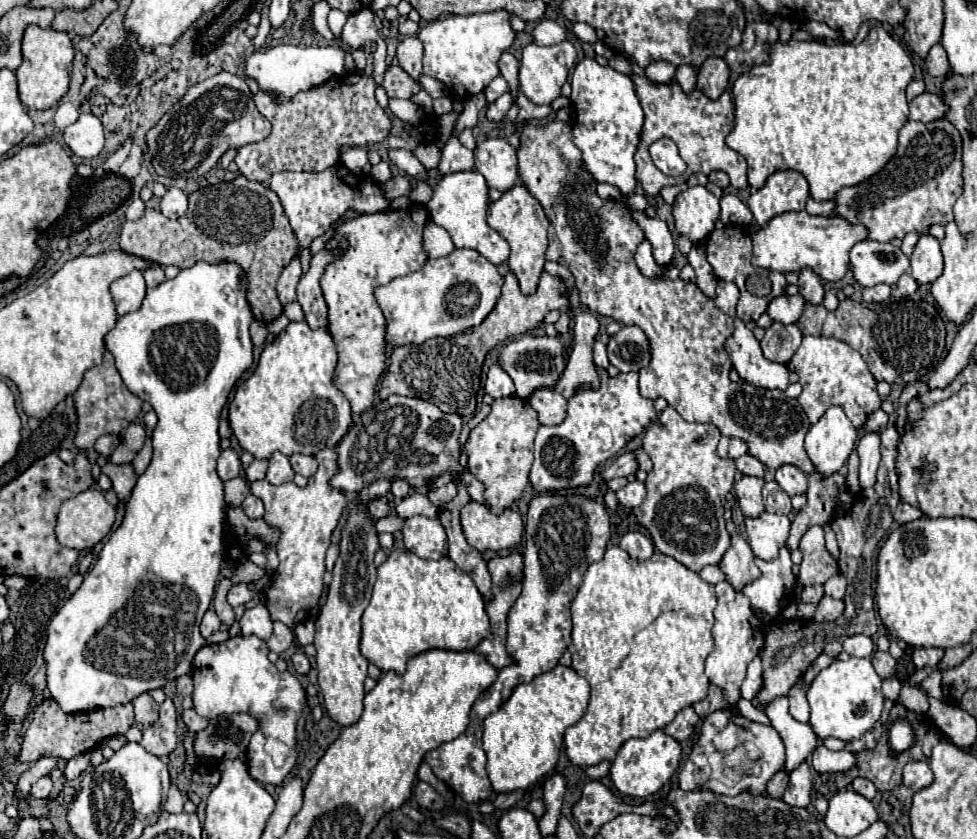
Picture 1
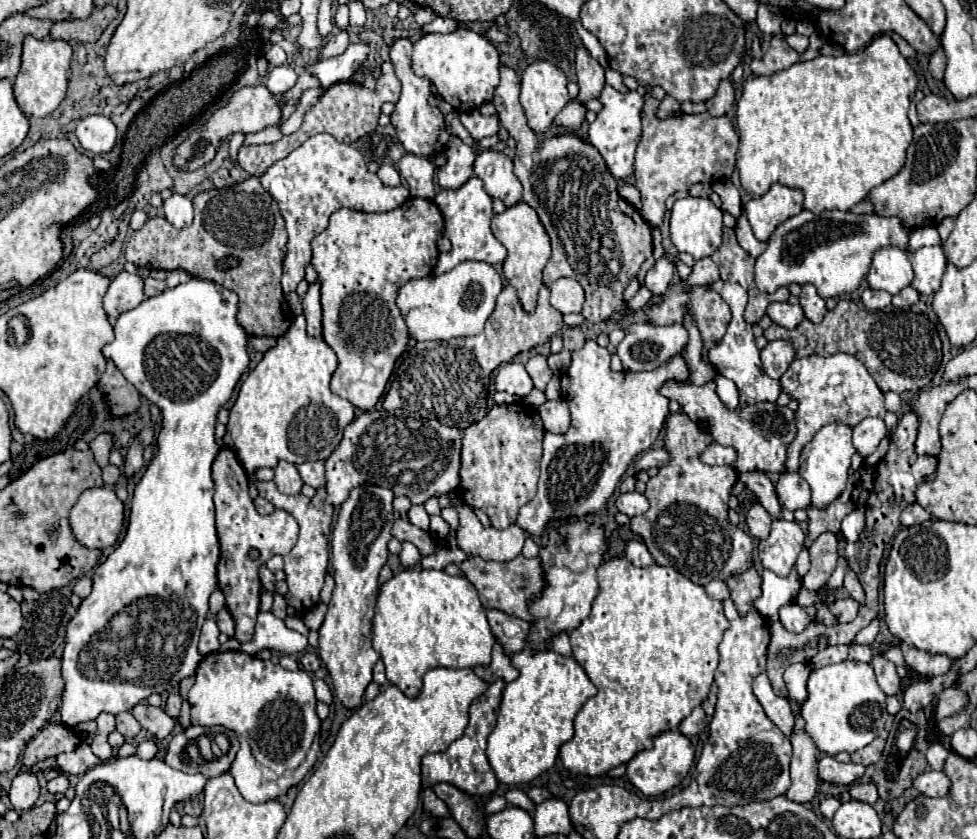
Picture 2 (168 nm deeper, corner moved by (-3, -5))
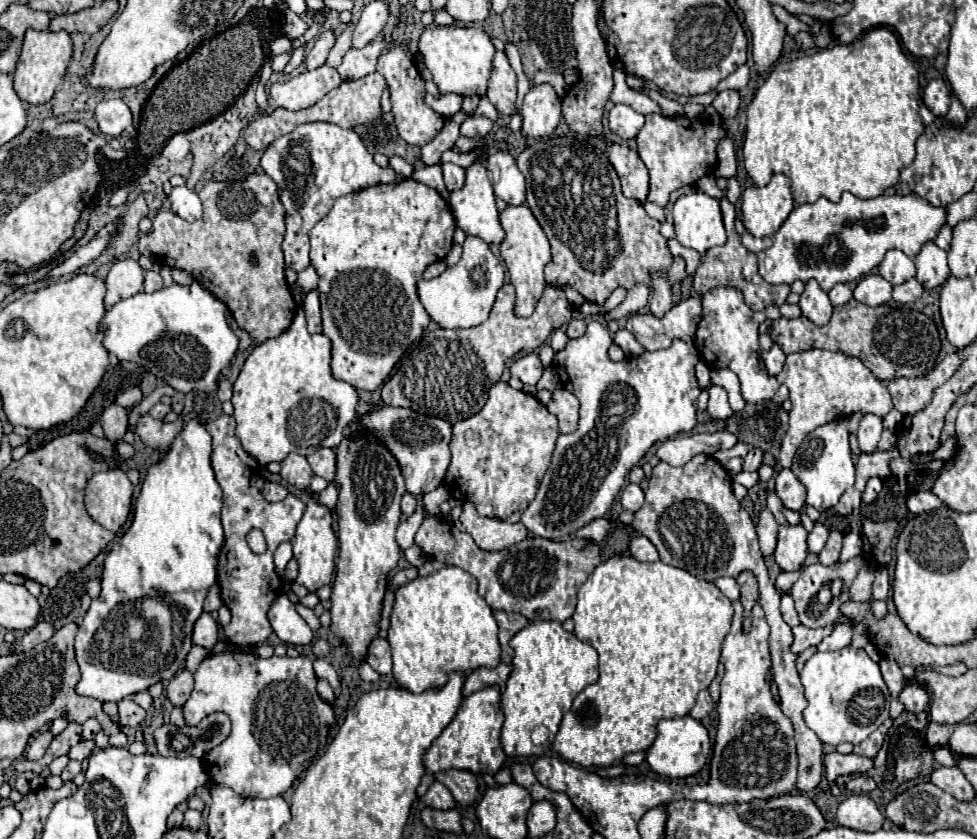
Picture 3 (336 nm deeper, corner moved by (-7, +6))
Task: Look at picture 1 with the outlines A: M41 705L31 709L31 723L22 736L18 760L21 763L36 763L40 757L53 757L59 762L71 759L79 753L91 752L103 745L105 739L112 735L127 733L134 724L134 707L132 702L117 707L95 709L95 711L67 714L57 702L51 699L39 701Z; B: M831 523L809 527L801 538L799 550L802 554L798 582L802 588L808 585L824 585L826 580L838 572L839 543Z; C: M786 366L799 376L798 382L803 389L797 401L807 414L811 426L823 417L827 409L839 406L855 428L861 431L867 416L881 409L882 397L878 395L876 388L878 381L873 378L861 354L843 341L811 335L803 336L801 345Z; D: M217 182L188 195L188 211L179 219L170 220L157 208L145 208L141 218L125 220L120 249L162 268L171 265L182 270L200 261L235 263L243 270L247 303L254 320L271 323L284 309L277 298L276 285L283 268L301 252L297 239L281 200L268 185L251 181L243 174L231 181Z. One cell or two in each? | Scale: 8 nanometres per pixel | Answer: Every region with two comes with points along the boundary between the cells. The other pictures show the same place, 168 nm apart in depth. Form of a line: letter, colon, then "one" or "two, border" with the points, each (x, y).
A: one
B: two, border (823, 526), (822, 530), (826, 549), (837, 562)
C: one
D: one

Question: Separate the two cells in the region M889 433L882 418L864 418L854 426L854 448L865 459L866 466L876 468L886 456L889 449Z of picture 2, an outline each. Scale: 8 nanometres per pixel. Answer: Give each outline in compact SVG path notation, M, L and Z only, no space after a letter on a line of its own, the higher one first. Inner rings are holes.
M864 418L862 422L854 426L852 437L854 448L865 459L869 454L876 451L883 438L889 437L889 433L884 419Z
M889 437L883 438L883 440L880 441L880 445L878 448L876 448L875 452L872 452L872 454L869 454L867 458L865 458L864 462L866 466L869 466L870 468L876 468L880 461L882 461L882 458L886 456L886 453L888 453L889 449Z

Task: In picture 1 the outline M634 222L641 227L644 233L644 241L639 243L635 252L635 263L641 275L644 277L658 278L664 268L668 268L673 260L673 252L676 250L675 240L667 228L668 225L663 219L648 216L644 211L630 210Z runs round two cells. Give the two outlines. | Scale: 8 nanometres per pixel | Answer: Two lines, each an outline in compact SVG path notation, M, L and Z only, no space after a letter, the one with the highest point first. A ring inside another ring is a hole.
M630 210L634 222L641 227L644 238L650 241L653 257L659 268L668 268L676 250L675 240L663 219L648 216L644 211Z
M644 238L644 241L639 243L636 249L634 259L641 275L644 275L644 277L658 278L658 275L661 274L663 269L658 267L652 251L650 241Z

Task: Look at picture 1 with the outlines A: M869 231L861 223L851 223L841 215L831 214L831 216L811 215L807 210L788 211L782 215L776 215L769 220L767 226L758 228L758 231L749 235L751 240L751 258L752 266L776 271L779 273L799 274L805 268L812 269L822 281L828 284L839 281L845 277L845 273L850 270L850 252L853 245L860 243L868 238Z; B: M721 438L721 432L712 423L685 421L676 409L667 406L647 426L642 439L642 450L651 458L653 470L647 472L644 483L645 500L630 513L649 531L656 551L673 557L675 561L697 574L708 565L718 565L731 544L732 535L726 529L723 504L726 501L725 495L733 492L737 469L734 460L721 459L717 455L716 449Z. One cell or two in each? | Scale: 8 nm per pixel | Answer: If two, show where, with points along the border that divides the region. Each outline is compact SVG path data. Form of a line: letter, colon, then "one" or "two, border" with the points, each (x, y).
A: one
B: one

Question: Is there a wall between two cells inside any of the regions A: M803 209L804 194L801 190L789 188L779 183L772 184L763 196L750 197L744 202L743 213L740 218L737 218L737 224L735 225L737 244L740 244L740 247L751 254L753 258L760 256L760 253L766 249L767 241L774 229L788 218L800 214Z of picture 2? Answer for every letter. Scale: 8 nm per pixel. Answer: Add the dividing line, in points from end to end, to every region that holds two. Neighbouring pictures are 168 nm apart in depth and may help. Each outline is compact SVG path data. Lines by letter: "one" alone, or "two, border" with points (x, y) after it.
A: two, border (742, 213), (747, 217), (753, 233), (759, 239), (766, 241)

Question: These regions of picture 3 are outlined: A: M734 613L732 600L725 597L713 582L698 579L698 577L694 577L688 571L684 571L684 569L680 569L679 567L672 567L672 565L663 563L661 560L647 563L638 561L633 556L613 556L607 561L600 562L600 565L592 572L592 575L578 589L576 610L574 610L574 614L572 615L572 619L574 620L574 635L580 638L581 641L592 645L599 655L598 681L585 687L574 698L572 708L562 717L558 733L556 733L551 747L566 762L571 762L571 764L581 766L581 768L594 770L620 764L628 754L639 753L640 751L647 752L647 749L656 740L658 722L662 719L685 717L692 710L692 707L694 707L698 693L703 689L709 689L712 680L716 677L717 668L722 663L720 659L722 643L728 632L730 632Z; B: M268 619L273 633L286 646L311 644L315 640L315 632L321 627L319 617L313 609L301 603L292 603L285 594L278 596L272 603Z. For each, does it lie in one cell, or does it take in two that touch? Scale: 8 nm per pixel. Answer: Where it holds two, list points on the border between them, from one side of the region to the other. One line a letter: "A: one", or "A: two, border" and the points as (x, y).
A: one
B: two, border (294, 604), (298, 614), (314, 632)

